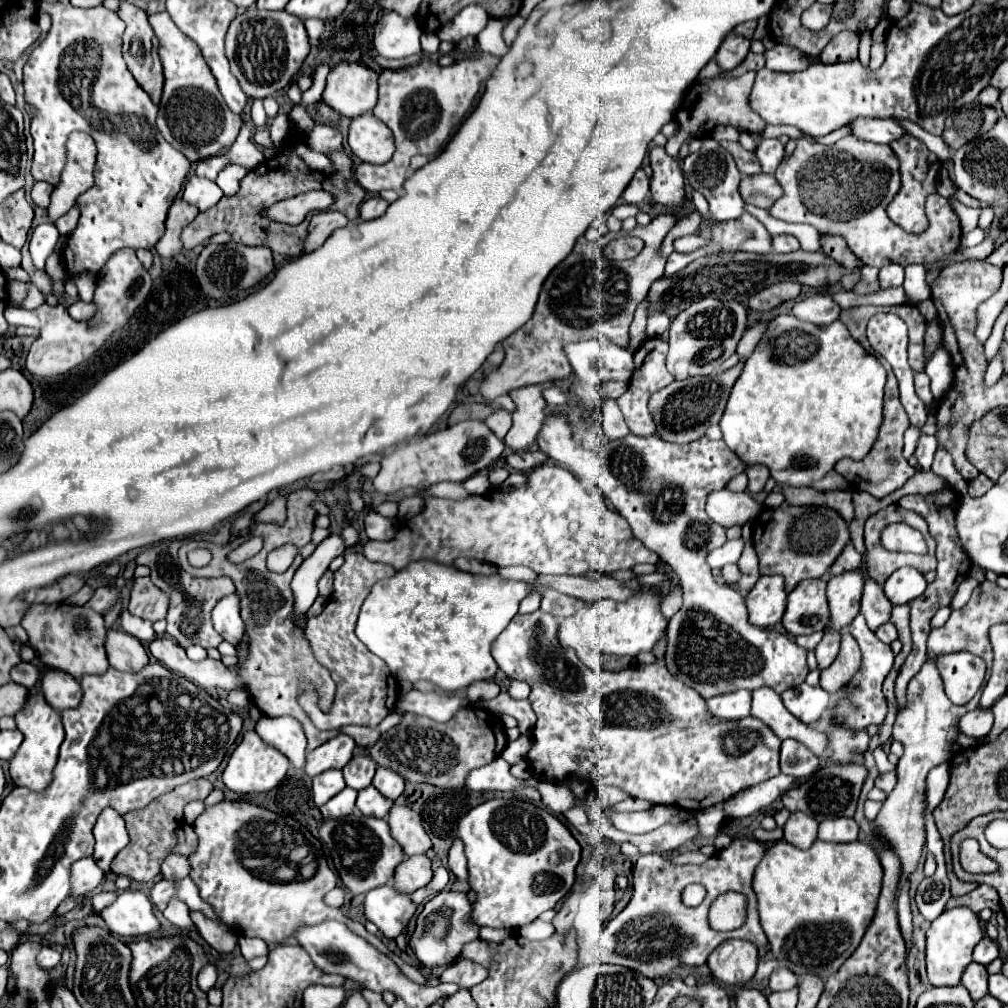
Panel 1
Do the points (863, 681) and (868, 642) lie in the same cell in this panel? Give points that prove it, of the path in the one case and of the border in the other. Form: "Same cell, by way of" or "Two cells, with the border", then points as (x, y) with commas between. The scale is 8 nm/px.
Same cell, by way of (871, 664)

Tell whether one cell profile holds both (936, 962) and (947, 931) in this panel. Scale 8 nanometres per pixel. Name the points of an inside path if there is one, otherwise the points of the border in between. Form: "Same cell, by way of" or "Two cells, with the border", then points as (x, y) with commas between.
Same cell, by way of (935, 945)

